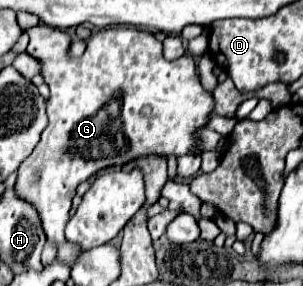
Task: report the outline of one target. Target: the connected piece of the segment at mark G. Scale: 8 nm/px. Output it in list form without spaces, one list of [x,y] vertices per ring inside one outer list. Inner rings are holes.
[[[38,24],[26,30],[26,34],[30,36],[26,54],[40,62],[40,74],[50,88],[50,98],[46,100],[48,126],[44,128],[34,152],[18,168],[16,194],[38,208],[48,240],[58,246],[58,260],[72,266],[82,252],[64,238],[64,228],[78,184],[90,180],[104,168],[120,168],[142,156],[180,158],[184,154],[202,154],[194,134],[208,124],[214,110],[214,98],[200,84],[192,56],[186,54],[172,62],[166,60],[162,56],[162,42],[158,42],[150,30],[130,26],[98,30],[88,40],[88,48],[80,58],[72,58],[68,54],[70,36],[60,28]]]

